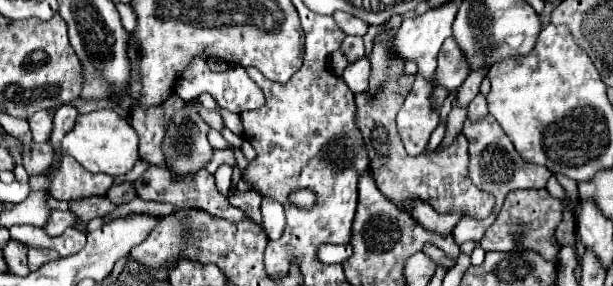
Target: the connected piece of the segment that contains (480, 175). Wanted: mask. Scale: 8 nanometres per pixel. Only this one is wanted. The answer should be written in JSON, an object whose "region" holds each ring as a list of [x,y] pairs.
{"region":[[[486,116],[484,120],[478,120],[478,122],[464,122],[462,134],[468,138],[468,144],[470,144],[468,176],[478,188],[488,190],[496,198],[494,210],[500,210],[500,206],[510,190],[544,188],[548,178],[552,176],[552,172],[546,166],[538,166],[538,164],[530,164],[530,162],[522,160],[520,154],[516,152],[516,148],[512,146],[510,138],[504,134],[500,124],[492,116]]]}

